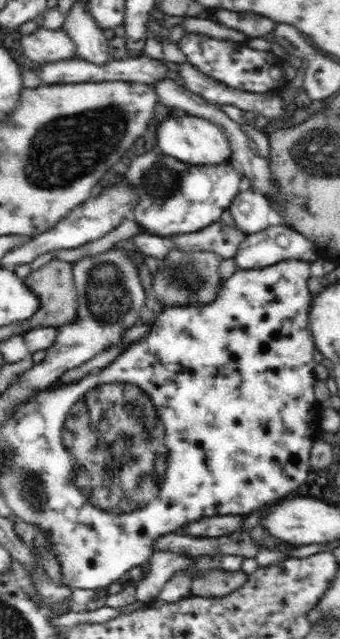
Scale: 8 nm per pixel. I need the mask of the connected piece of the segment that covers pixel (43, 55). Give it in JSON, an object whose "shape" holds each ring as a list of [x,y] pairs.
{"shape":[[[40,26],[33,33],[21,38],[23,53],[38,64],[70,60],[77,57],[77,50],[70,35],[62,28],[51,30]]]}

